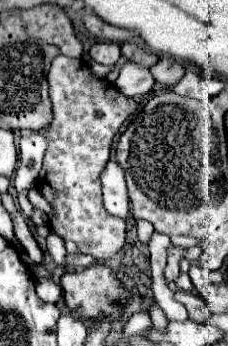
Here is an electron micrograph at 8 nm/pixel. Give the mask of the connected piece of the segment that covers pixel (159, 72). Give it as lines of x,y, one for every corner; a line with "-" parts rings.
162,57
156,65
150,67
154,79
162,85
176,85
184,75
184,65
172,57

